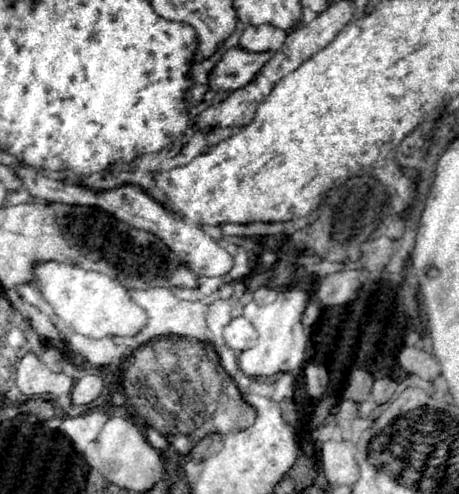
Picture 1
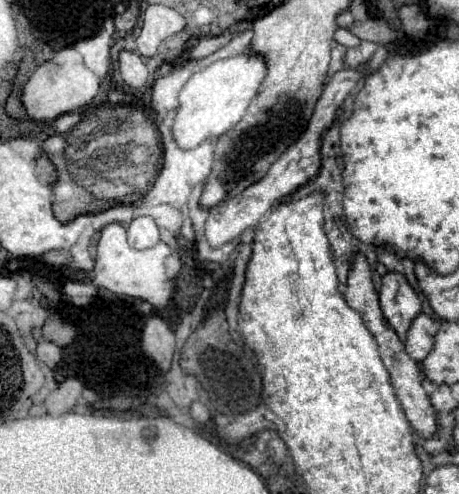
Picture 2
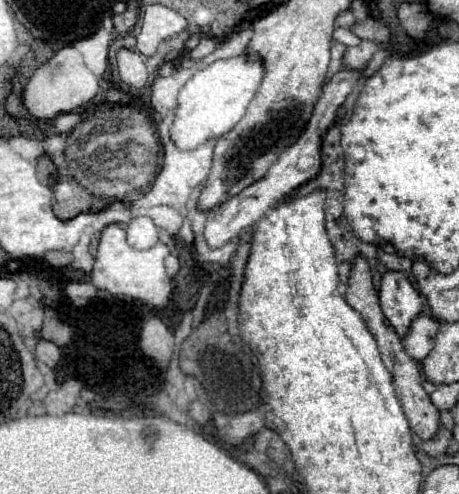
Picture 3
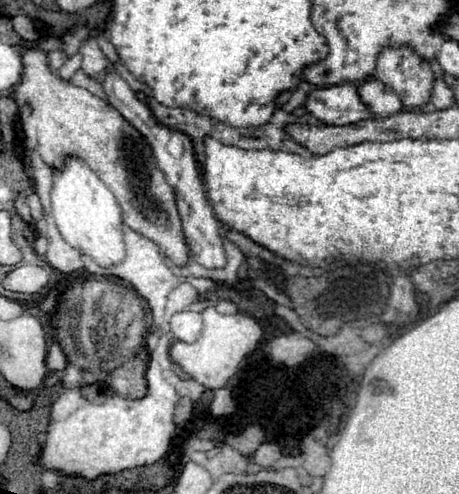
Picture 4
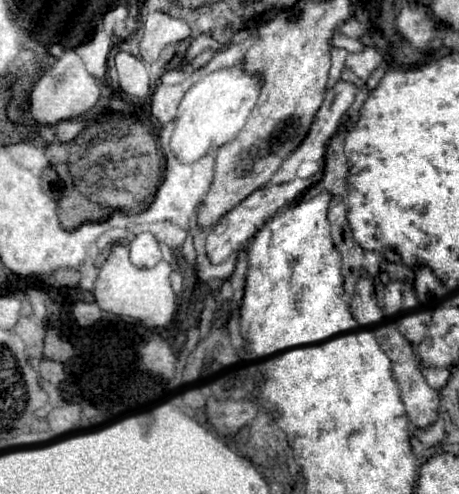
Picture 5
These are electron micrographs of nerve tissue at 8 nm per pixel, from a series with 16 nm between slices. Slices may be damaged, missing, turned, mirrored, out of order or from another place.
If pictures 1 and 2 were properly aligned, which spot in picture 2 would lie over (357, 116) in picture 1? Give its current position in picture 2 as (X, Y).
(319, 407)

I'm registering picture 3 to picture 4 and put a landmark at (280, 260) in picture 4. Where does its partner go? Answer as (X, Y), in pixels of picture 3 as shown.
(234, 299)

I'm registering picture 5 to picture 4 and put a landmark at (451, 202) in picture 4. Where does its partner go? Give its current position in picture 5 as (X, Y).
(343, 427)

